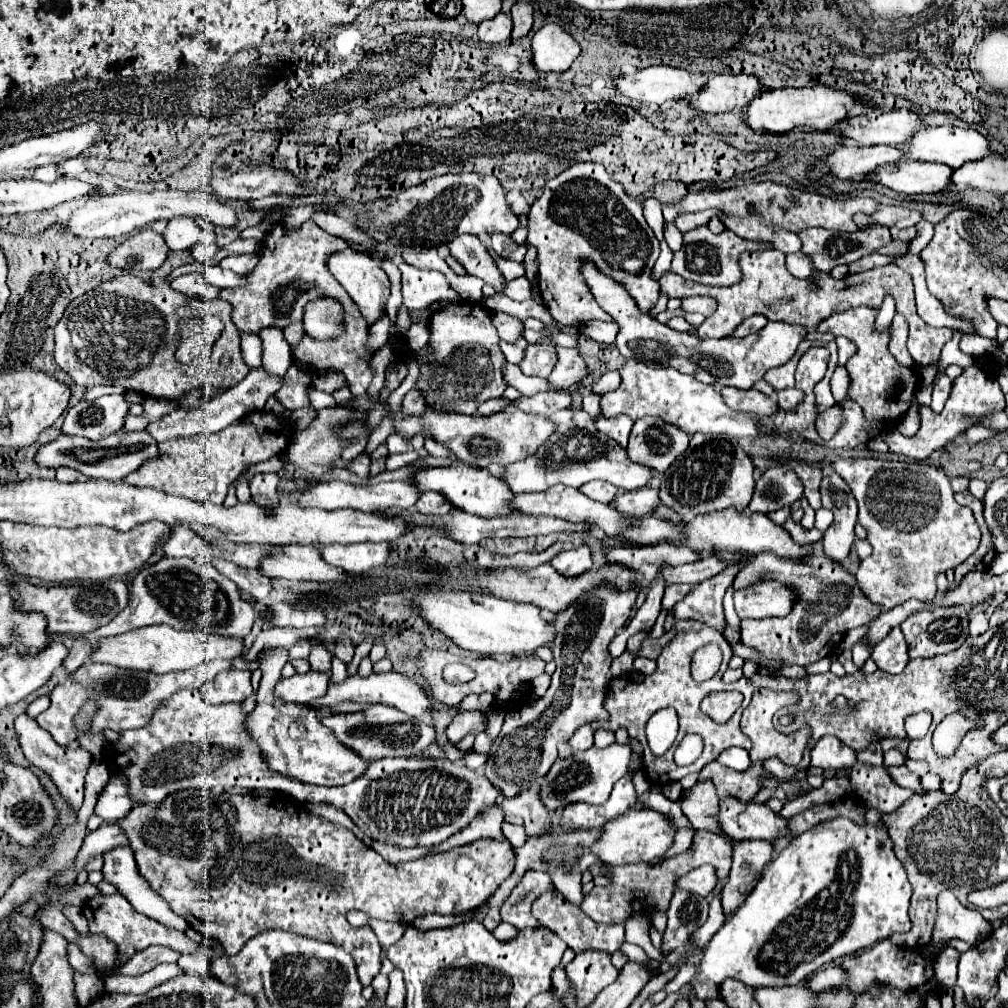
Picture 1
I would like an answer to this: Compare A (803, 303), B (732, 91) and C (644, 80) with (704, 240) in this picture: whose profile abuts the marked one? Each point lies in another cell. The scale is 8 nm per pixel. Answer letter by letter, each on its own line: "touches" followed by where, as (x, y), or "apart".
A: touches (721, 285)
B: apart
C: apart

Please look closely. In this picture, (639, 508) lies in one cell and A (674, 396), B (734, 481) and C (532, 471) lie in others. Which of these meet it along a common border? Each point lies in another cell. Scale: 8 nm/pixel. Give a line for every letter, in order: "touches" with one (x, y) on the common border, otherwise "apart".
A: apart
B: touches (660, 498)
C: touches (636, 489)

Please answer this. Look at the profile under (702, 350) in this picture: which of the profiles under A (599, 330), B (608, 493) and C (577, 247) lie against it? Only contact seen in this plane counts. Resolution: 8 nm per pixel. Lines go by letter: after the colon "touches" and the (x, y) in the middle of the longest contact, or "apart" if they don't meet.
A: touches (617, 331)
B: apart
C: touches (612, 279)

